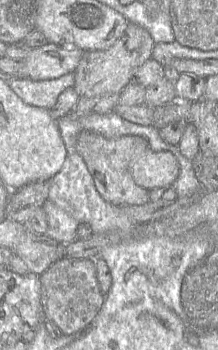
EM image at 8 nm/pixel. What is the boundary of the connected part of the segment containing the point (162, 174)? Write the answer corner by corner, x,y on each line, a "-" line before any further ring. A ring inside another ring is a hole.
147,151
131,162
134,182
148,191
170,187
179,176
179,163
170,152

